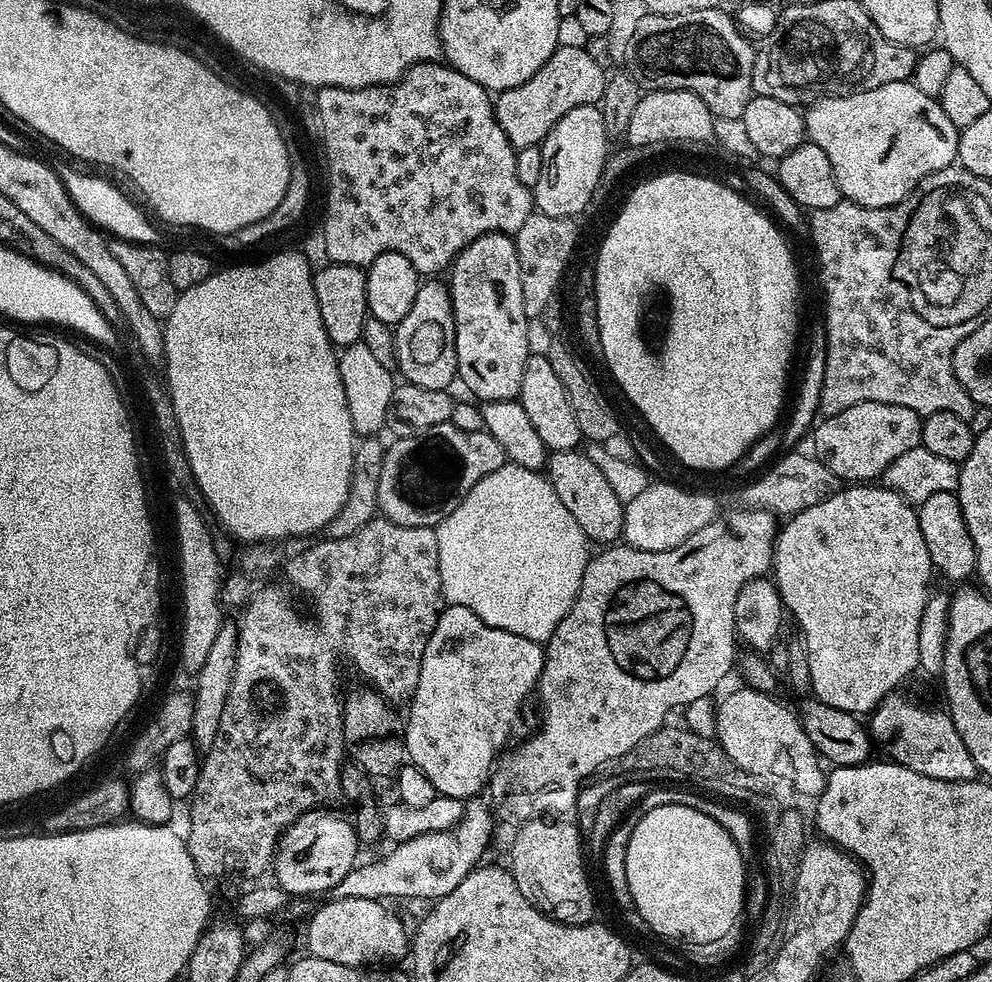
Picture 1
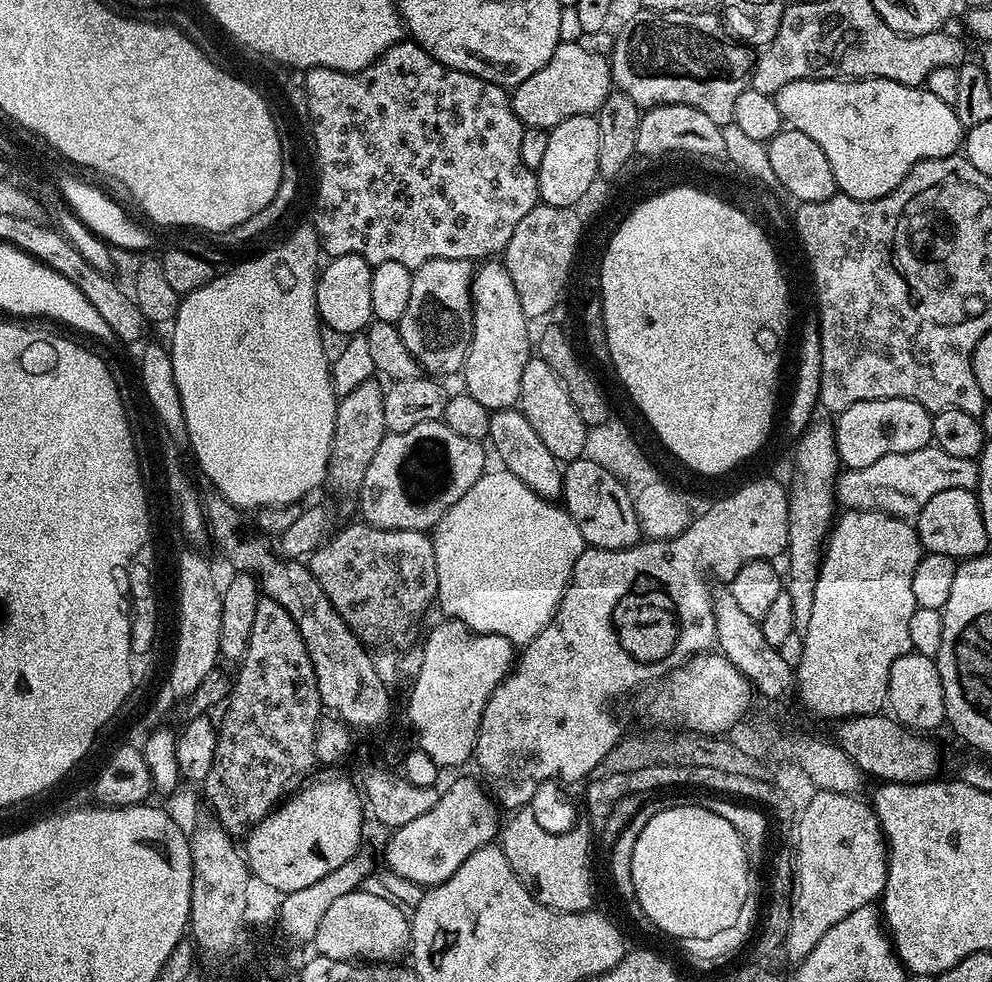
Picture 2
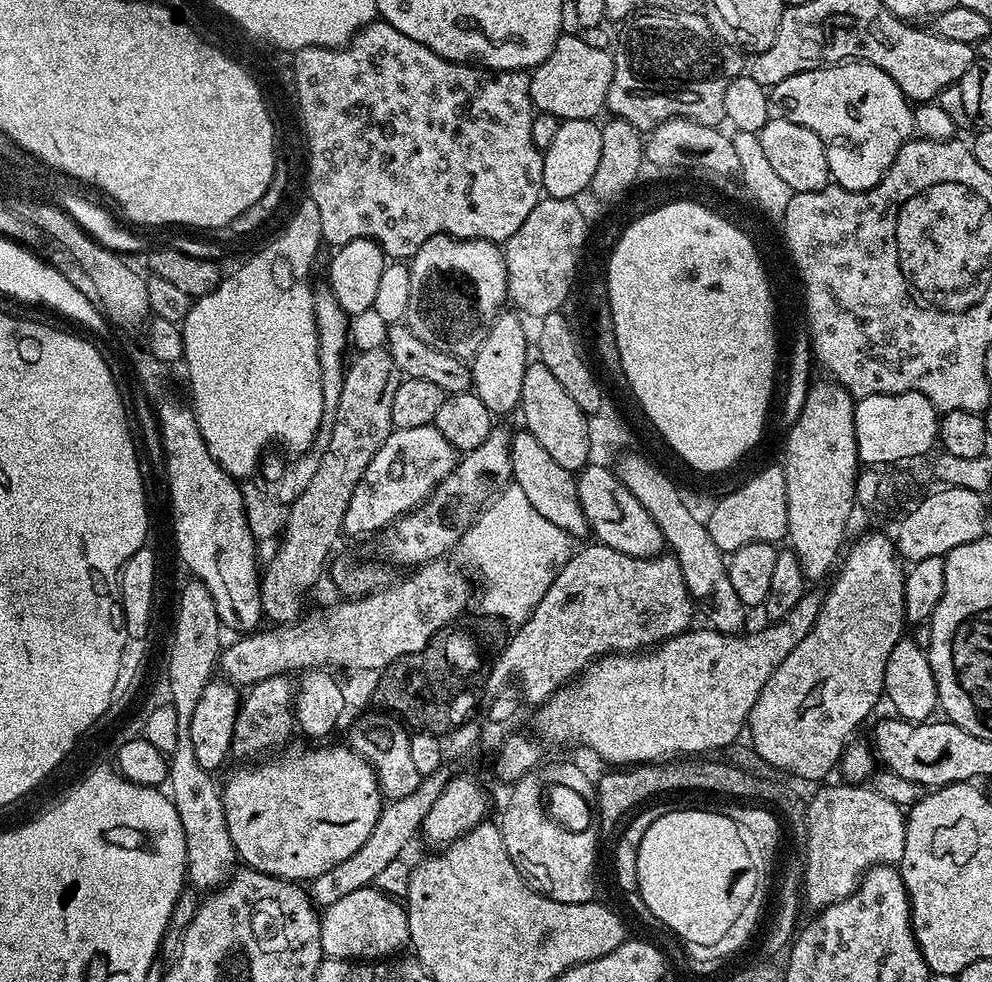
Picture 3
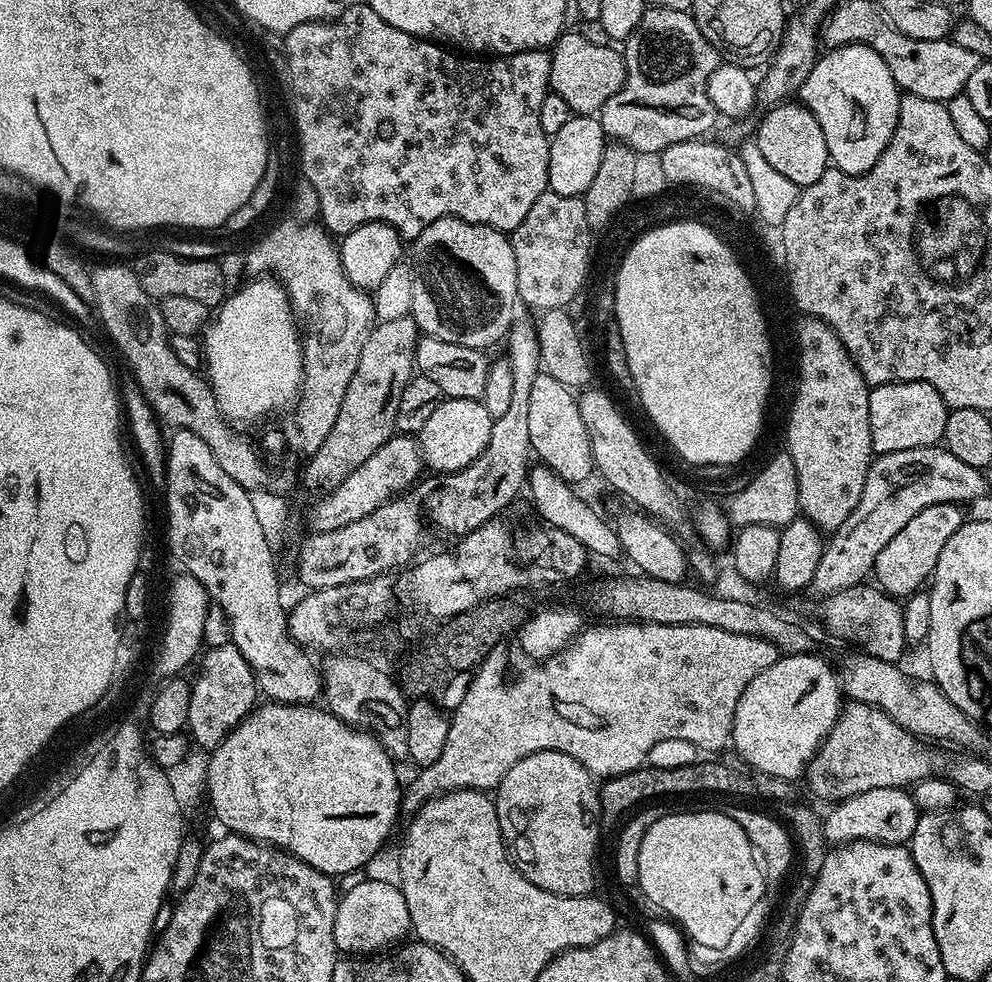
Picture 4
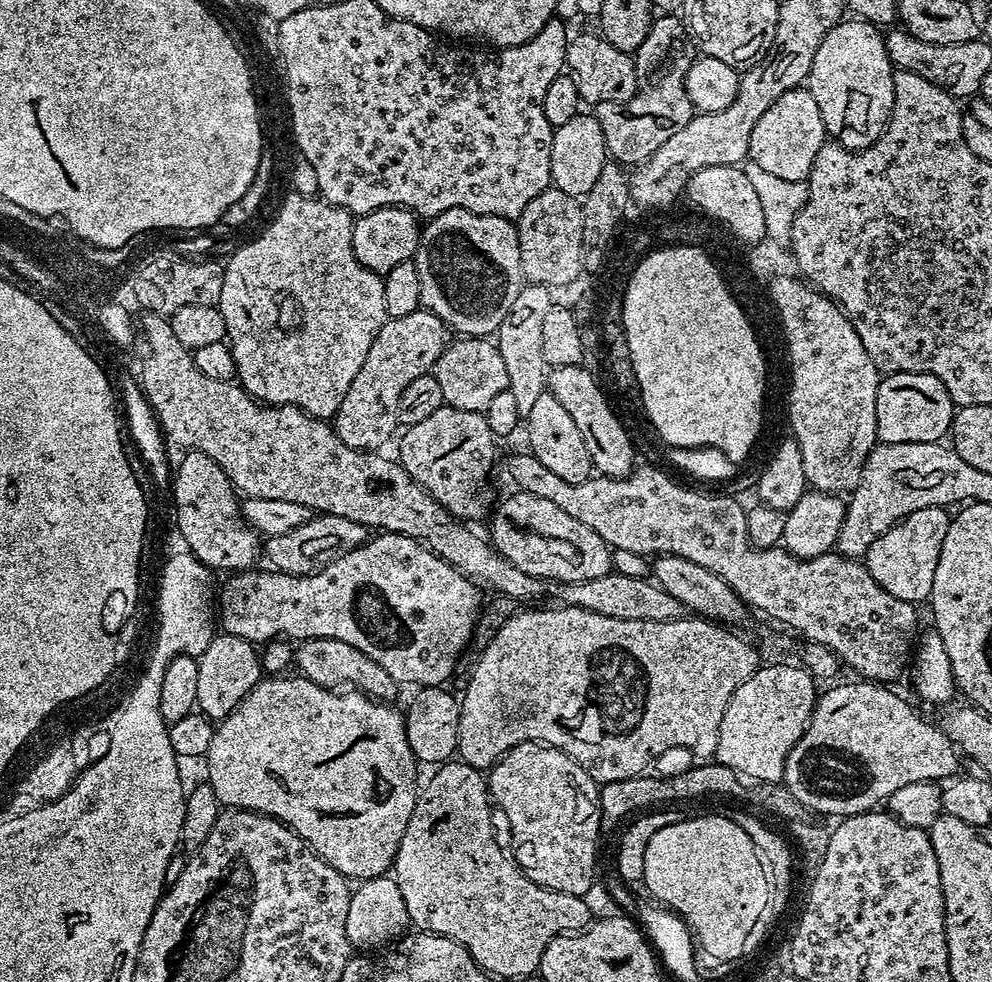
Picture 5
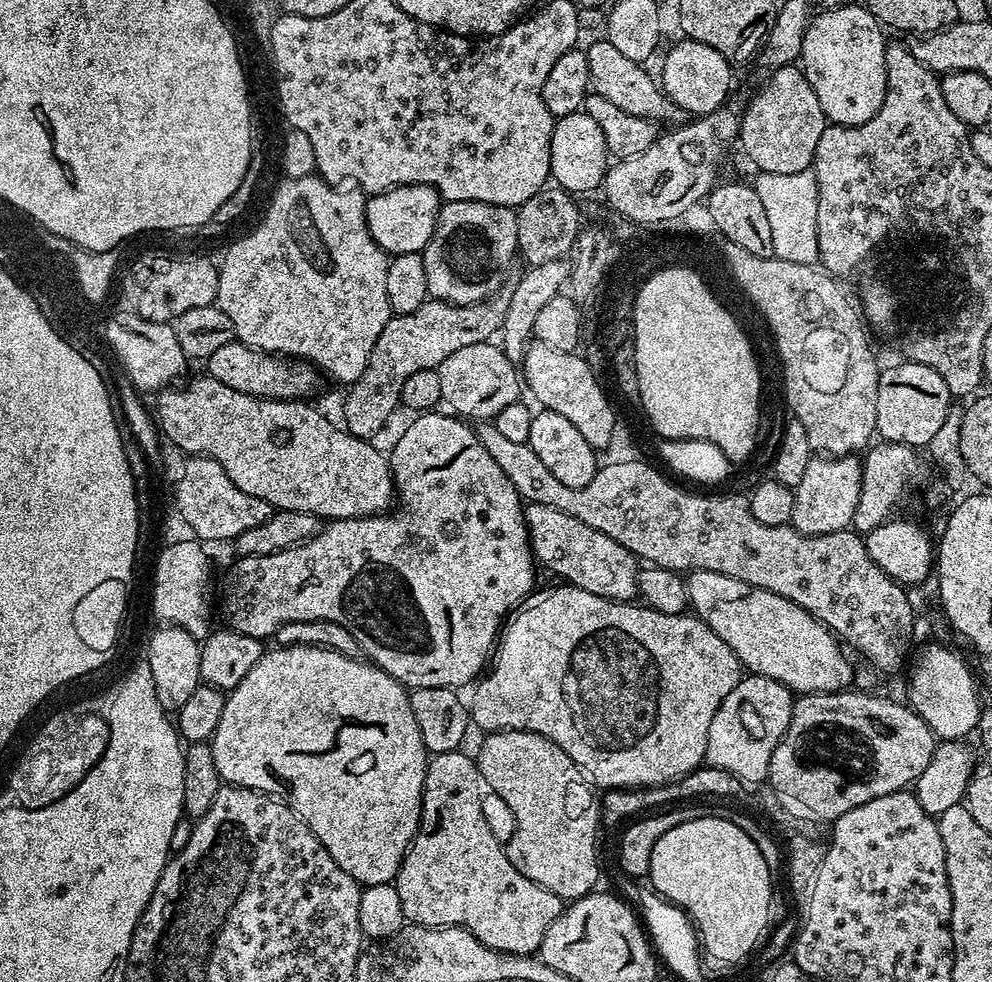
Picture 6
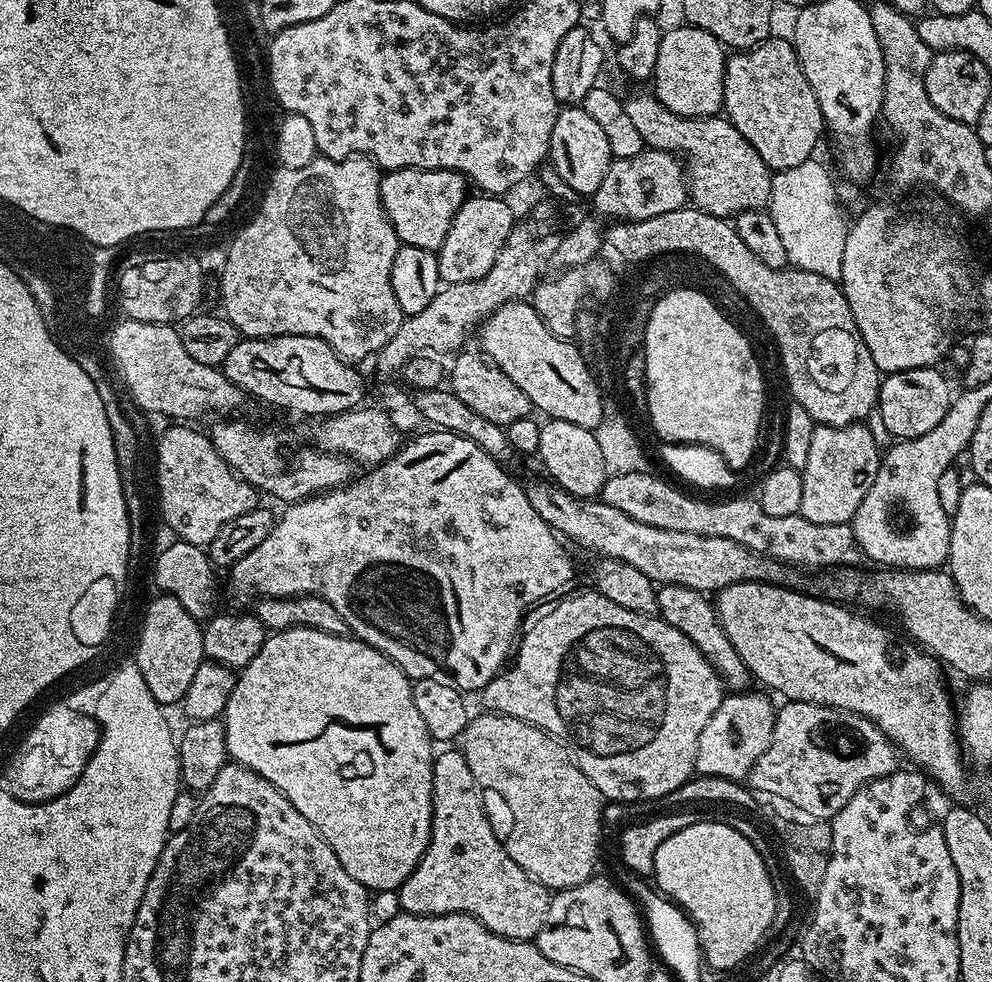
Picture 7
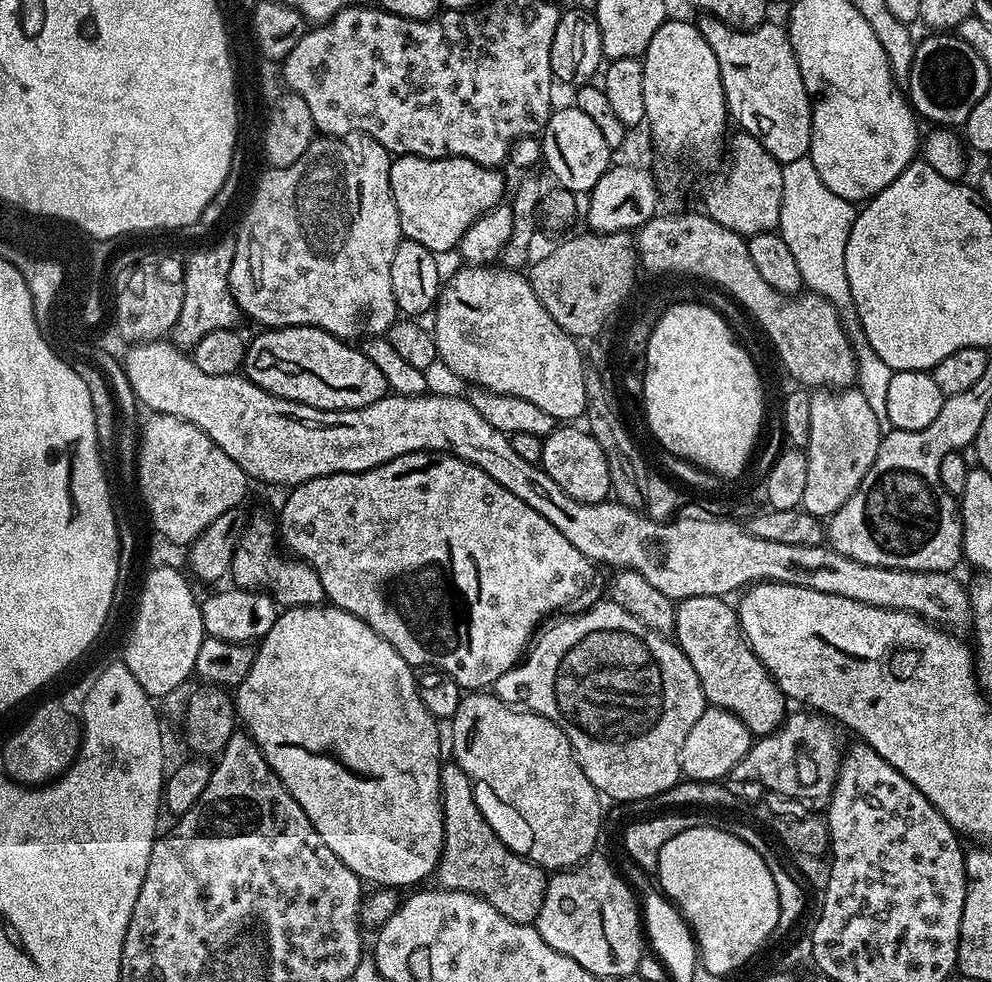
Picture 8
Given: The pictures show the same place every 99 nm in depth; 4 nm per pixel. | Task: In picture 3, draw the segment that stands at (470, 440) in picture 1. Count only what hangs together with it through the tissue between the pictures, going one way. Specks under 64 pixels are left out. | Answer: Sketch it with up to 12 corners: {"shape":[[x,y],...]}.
{"shape":[[432,424],[382,442],[344,532],[373,534],[420,507],[456,469]]}

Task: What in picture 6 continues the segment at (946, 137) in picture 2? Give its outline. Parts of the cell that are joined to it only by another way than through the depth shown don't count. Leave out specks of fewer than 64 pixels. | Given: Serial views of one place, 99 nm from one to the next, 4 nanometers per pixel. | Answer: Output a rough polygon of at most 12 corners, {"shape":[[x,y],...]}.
{"shape":[[859,3],[808,21],[799,67],[825,117],[886,94],[885,29]]}

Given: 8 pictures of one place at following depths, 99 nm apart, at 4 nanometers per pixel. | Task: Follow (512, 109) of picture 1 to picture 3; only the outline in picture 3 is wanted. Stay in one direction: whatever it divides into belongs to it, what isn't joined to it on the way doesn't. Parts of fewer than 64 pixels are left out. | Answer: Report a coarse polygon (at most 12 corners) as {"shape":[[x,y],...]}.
{"shape":[[563,35],[531,69],[536,112],[596,120],[616,61]]}

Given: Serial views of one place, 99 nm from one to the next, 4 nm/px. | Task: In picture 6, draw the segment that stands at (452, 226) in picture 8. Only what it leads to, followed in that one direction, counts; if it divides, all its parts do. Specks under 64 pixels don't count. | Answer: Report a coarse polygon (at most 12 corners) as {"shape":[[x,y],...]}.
{"shape":[[433,188],[369,195],[366,222],[392,256],[423,253],[441,203]]}

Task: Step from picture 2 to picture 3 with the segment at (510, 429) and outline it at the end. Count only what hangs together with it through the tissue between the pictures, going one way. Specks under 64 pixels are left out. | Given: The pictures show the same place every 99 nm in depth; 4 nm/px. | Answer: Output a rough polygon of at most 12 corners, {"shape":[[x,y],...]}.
{"shape":[[526,430],[512,432],[512,480],[542,517],[588,536],[574,474]]}

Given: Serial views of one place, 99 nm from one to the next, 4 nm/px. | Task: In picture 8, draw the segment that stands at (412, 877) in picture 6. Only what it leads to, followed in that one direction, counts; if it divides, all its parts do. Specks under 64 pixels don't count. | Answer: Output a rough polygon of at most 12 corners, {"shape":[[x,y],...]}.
{"shape":[[455,762],[440,770],[441,889],[532,924],[545,869],[511,852]]}

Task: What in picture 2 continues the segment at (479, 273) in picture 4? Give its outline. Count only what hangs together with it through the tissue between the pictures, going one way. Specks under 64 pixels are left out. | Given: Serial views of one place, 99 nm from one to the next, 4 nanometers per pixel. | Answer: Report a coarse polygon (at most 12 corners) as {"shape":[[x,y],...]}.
{"shape":[[474,264],[412,273],[400,337],[425,373],[459,373],[472,341]]}

